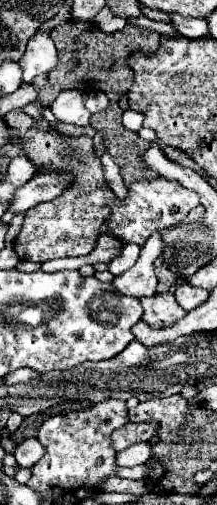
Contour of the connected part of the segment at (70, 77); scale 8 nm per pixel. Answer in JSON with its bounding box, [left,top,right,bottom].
[37,19,161,107]

